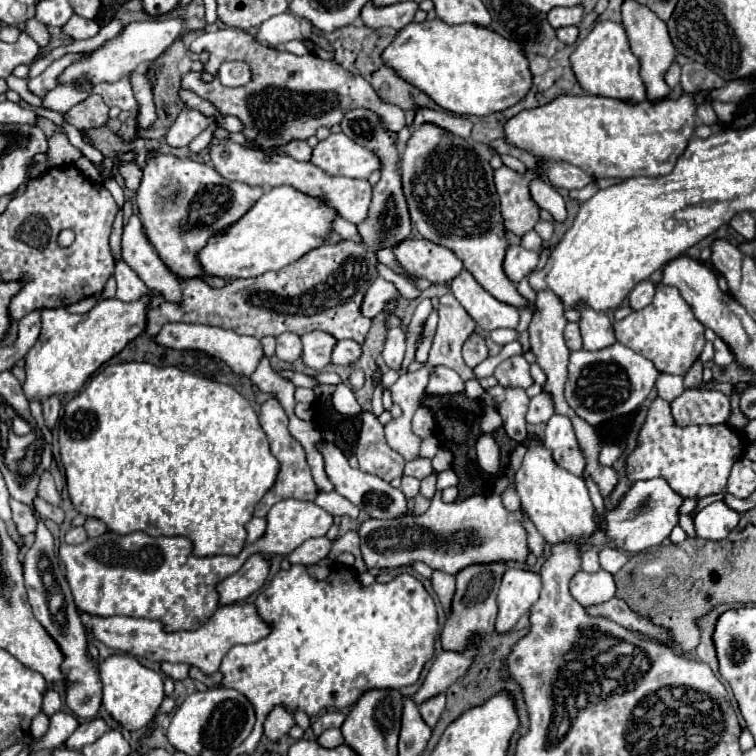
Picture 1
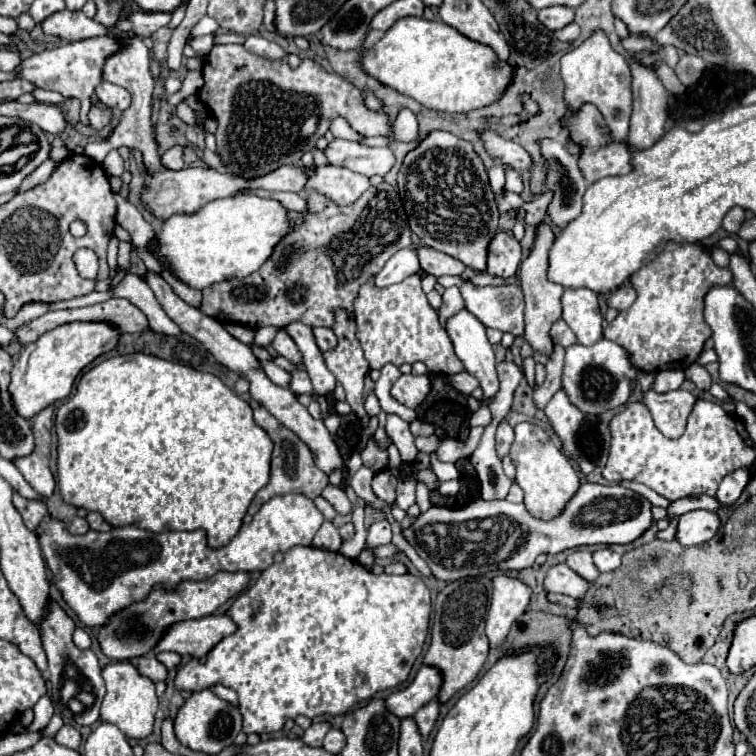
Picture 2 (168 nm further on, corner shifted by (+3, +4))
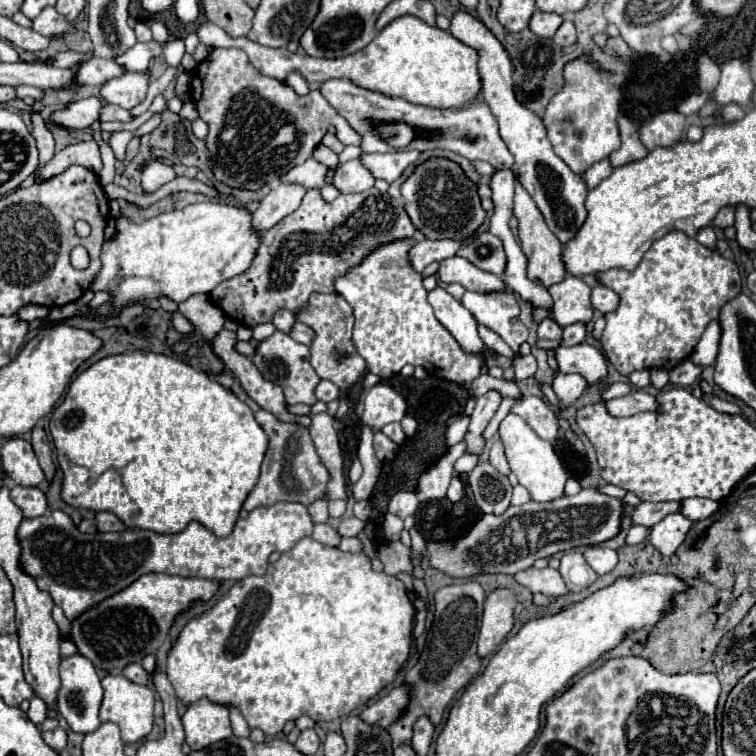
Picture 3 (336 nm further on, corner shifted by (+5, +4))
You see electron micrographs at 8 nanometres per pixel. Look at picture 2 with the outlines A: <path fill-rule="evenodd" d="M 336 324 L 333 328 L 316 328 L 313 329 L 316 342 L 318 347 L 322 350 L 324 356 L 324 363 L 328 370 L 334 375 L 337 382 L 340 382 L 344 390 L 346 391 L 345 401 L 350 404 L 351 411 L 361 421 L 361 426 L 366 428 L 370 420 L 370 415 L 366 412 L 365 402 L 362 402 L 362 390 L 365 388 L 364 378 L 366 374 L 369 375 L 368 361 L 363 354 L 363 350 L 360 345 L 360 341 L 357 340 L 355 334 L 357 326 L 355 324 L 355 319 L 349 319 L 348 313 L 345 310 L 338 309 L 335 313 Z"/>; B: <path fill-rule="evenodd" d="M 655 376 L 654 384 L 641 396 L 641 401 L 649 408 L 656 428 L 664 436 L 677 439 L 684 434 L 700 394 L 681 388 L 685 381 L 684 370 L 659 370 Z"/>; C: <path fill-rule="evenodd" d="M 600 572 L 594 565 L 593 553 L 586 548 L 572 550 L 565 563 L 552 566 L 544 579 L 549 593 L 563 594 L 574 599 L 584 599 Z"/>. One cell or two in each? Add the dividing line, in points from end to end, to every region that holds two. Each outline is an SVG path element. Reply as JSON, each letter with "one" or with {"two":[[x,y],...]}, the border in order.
{"A":{"two":[[331,329],[337,337],[337,344],[332,349],[322,352]]},"B":{"two":[[680,388],[677,387],[664,392],[651,389]]},"C":{"two":[[564,563],[578,573],[591,583]]}}

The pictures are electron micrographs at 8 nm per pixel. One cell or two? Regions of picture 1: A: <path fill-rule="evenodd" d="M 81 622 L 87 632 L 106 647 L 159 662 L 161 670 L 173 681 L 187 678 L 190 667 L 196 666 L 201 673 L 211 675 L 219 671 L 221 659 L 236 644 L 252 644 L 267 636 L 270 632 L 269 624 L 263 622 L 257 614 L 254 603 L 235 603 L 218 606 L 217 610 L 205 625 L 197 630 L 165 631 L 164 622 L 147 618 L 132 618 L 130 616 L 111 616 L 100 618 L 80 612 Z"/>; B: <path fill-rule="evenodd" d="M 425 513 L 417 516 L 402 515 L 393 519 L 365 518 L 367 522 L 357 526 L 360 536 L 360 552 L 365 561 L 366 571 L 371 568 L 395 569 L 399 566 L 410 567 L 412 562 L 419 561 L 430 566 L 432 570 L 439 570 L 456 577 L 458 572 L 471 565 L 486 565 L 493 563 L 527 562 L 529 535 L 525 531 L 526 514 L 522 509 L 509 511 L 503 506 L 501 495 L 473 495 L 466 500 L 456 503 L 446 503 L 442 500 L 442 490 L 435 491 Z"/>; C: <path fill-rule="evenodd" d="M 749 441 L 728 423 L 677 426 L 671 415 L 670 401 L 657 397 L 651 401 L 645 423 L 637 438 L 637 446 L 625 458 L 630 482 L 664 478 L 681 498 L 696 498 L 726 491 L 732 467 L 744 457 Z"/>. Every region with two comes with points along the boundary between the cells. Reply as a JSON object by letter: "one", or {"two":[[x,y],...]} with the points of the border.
{"A":{"two":[[160,663],[162,661],[183,662],[190,666]]},"B":"one","C":"one"}

